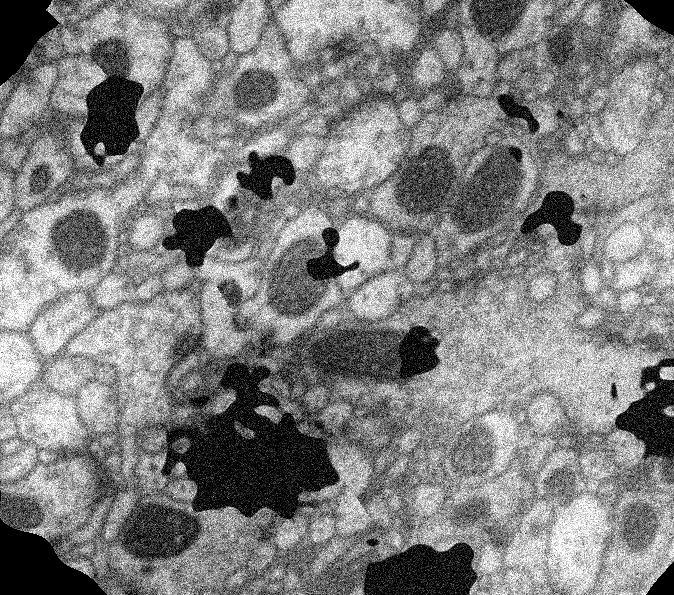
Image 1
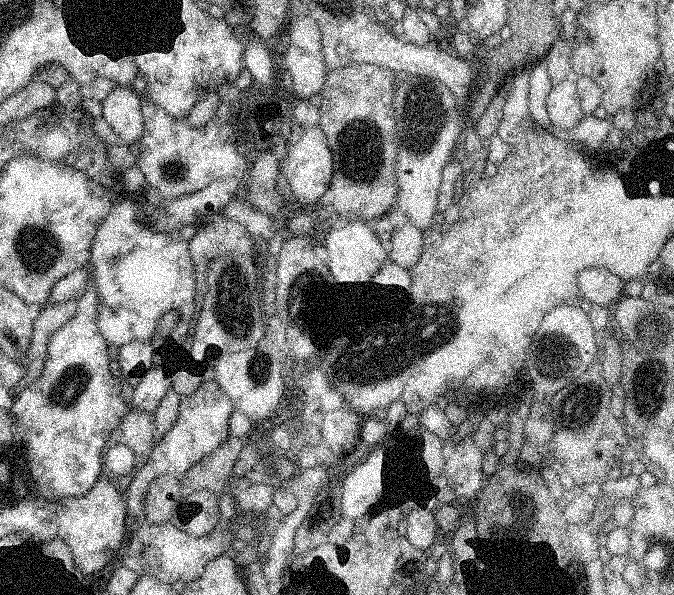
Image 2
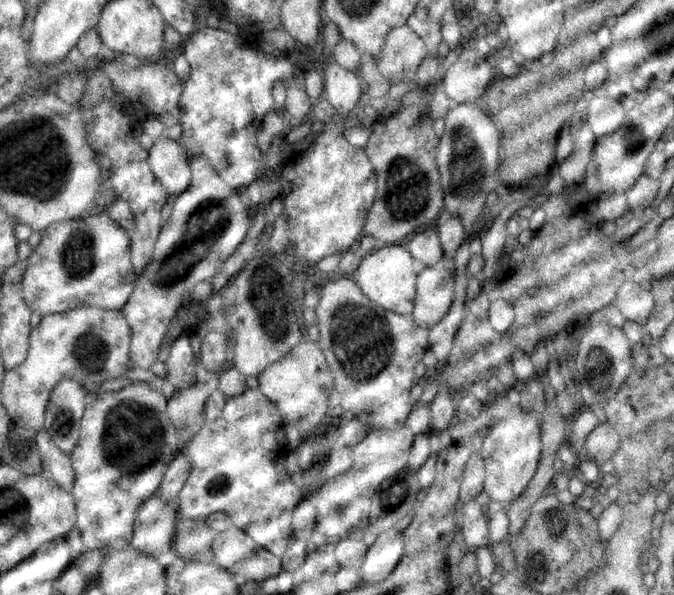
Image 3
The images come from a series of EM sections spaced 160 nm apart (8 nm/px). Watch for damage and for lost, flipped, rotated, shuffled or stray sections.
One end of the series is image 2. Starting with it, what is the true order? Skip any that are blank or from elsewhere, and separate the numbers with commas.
2, 1, 3

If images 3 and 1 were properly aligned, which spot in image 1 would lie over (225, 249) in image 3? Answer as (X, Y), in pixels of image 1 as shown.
(236, 125)

